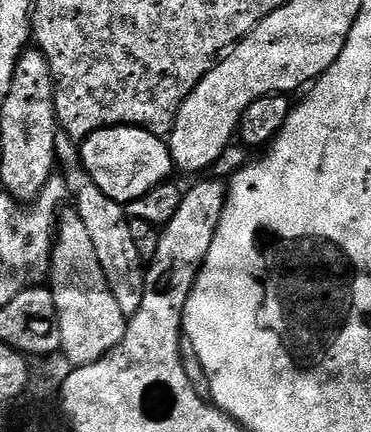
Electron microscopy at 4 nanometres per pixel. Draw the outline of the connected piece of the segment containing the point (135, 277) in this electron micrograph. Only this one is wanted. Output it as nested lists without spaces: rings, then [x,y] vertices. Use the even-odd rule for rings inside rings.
[[[65,133],[57,136],[57,161],[63,167],[63,177],[69,188],[69,197],[79,217],[83,220],[87,233],[91,235],[91,241],[95,243],[95,256],[99,256],[99,264],[103,268],[103,276],[107,276],[107,284],[111,288],[111,296],[119,304],[119,312],[126,316],[132,316],[139,312],[143,304],[143,292],[145,291],[145,271],[138,250],[135,249],[135,239],[131,236],[130,217],[126,207],[120,202],[111,200],[111,196],[105,195],[91,180],[91,176],[81,164],[81,151],[74,139],[68,138]]]

